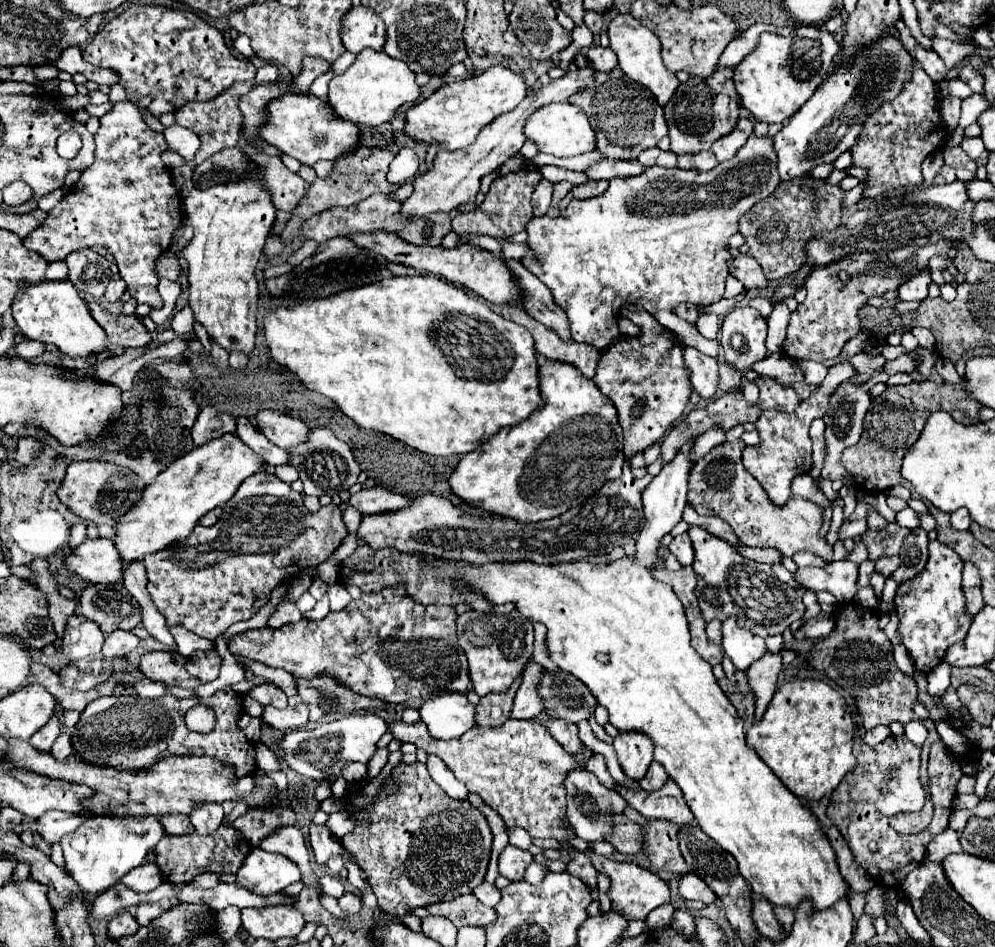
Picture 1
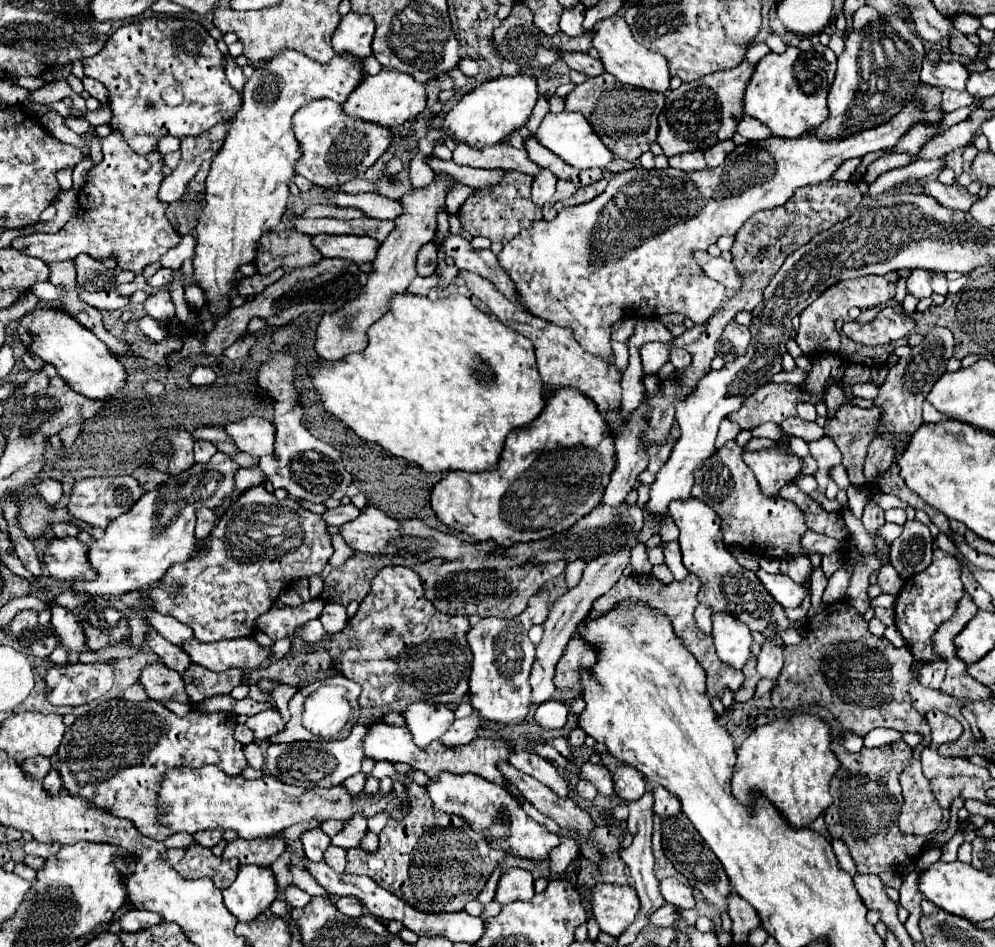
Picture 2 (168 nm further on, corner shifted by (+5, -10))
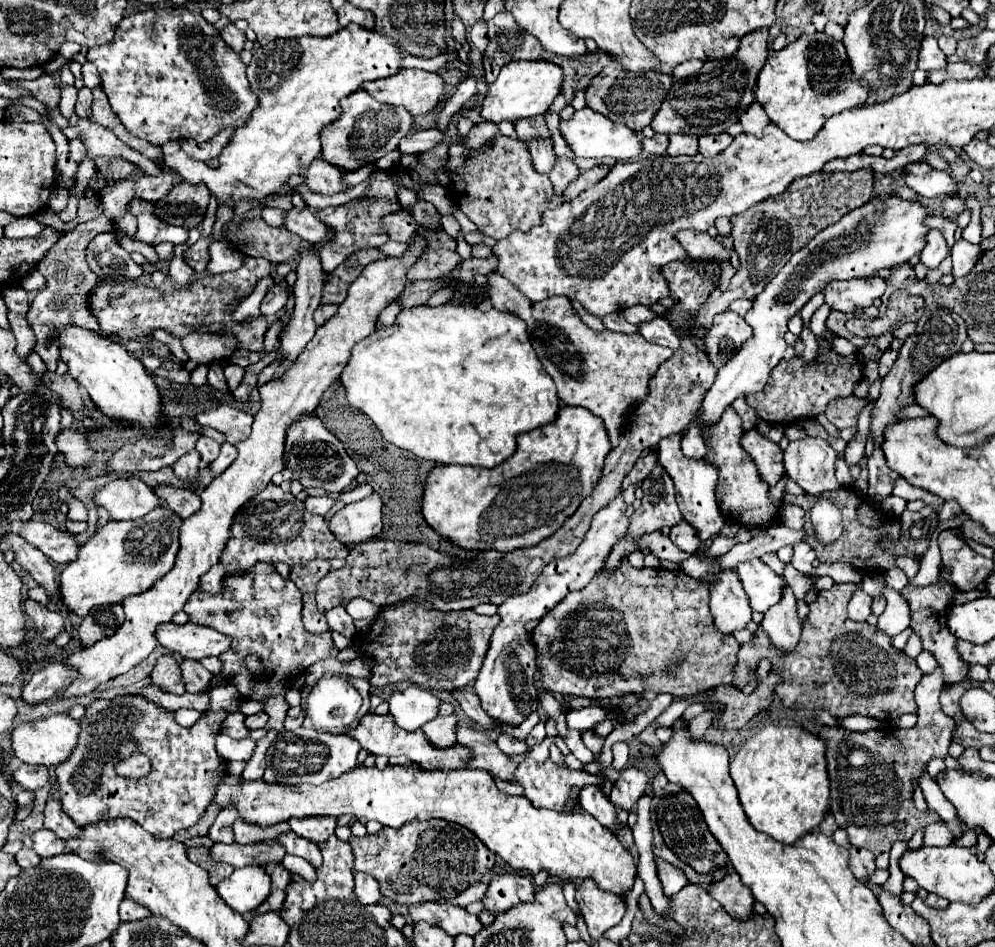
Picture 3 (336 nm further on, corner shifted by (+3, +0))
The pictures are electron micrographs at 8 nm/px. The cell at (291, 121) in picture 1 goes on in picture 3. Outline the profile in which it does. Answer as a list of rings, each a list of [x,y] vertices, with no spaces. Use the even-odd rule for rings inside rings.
[[[358,89],[356,93],[342,99],[342,115],[334,123],[326,125],[320,135],[322,141],[322,159],[340,167],[340,169],[360,169],[368,163],[376,163],[376,159],[384,157],[386,153],[398,149],[402,137],[408,135],[414,117],[400,107],[392,107],[386,103],[372,101],[372,97]]]

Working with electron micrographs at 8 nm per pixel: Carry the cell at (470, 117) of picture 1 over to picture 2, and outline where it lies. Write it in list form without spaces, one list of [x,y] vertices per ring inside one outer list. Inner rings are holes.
[[[500,75],[496,79],[480,83],[476,89],[466,93],[448,113],[444,113],[440,131],[446,133],[450,139],[458,143],[468,143],[470,147],[476,147],[476,149],[496,145],[508,133],[526,125],[536,101],[538,101],[538,91],[536,91],[534,77]]]

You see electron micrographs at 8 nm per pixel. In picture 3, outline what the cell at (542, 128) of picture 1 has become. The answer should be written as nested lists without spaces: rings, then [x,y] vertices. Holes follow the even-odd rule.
[[[590,107],[576,111],[570,121],[560,121],[560,131],[564,139],[568,141],[570,149],[574,151],[576,157],[586,157],[586,159],[616,159],[616,161],[628,161],[634,159],[642,153],[642,143],[638,141],[638,133],[628,129],[626,125],[620,125]]]

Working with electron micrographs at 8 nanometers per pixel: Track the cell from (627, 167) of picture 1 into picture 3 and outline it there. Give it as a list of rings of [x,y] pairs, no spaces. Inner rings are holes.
[[[528,117],[524,121],[516,121],[514,127],[516,127],[516,133],[522,141],[532,141],[532,139],[550,135],[544,117]]]

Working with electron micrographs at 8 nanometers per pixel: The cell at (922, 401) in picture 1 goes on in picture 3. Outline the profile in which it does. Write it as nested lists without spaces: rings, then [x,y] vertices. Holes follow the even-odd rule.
[[[836,397],[828,403],[826,407],[826,417],[828,421],[838,427],[838,429],[846,429],[846,427],[856,427],[856,419],[860,409],[864,409],[868,405],[866,399],[860,397]]]

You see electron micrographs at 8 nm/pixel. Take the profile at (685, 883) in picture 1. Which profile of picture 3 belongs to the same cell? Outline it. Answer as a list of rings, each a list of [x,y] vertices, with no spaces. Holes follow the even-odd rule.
[[[656,859],[656,873],[658,873],[658,879],[660,879],[666,895],[678,893],[688,883],[686,875],[678,867],[666,863],[664,859]]]

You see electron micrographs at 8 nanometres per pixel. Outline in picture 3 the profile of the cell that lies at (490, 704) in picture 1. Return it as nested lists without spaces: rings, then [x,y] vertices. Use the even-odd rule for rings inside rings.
[[[436,717],[434,721],[428,721],[428,725],[422,725],[422,731],[438,749],[452,747],[456,741],[456,717]]]

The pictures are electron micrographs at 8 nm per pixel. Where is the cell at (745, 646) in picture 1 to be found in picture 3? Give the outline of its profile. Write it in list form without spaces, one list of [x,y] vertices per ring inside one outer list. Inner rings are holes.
[[[722,571],[712,577],[702,577],[702,581],[708,581],[710,587],[710,611],[714,615],[716,627],[722,633],[744,629],[750,621],[752,609],[736,573]]]

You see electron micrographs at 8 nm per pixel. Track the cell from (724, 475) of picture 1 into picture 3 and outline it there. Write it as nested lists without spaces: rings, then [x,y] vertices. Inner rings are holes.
[[[728,407],[720,421],[716,425],[710,425],[704,429],[704,439],[708,445],[706,459],[714,465],[718,465],[718,485],[716,485],[716,499],[720,503],[720,509],[724,517],[734,519],[740,525],[754,525],[754,527],[770,527],[776,525],[778,519],[778,505],[772,505],[768,499],[768,485],[758,477],[758,469],[754,461],[746,455],[746,451],[740,447],[742,437],[742,421],[738,413]]]

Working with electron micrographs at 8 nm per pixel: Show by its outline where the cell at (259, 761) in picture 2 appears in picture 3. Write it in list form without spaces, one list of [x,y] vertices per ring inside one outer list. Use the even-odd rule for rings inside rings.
[[[228,735],[216,737],[216,753],[224,757],[224,761],[248,761],[252,757],[256,743],[252,739],[232,739]]]

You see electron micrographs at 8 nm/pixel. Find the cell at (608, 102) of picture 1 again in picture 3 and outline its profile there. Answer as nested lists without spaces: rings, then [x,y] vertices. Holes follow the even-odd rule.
[[[610,61],[586,89],[586,101],[588,101],[588,107],[592,107],[594,111],[604,113],[612,121],[624,123],[634,131],[640,131],[642,127],[650,125],[652,117],[658,113],[670,87],[672,87],[670,75],[664,75],[660,71],[632,73],[632,71],[624,69],[622,65],[616,65],[614,61]]]

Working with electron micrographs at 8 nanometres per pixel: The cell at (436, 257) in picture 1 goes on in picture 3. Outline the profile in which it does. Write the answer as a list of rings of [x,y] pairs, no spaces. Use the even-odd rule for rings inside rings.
[[[292,207],[290,211],[284,211],[284,227],[314,245],[320,245],[328,239],[324,223],[320,223],[320,219],[308,207],[304,209]]]

